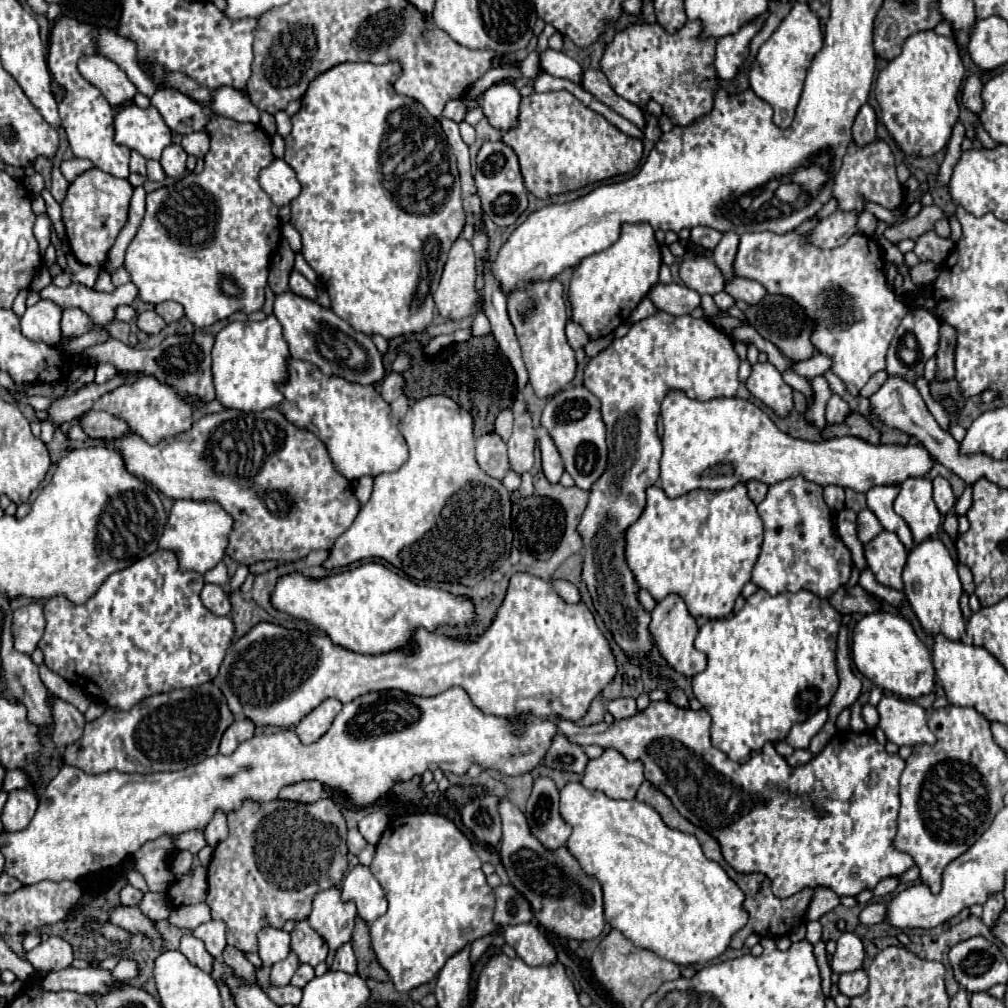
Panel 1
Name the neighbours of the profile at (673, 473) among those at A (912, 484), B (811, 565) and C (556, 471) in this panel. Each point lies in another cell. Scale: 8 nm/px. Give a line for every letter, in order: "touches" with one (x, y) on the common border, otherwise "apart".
A: touches (910, 477)
B: touches (797, 476)
C: apart

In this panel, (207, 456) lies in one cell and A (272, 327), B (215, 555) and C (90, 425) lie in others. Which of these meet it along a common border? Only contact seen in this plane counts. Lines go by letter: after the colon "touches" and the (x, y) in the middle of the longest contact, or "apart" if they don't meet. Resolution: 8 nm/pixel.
A: touches (250, 411)
B: touches (222, 508)
C: touches (121, 437)

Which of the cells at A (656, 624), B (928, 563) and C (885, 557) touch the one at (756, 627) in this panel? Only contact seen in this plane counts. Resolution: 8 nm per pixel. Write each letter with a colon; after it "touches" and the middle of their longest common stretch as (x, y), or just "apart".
A: touches (702, 652)
B: apart
C: apart

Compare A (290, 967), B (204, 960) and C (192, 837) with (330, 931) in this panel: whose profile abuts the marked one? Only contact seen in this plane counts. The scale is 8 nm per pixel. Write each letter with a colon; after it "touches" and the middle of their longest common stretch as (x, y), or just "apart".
A: apart
B: apart
C: apart

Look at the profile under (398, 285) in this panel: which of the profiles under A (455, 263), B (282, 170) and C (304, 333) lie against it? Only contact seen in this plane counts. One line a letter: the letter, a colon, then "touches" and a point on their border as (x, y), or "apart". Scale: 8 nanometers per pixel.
A: touches (441, 274)
B: touches (296, 178)
C: touches (349, 324)

